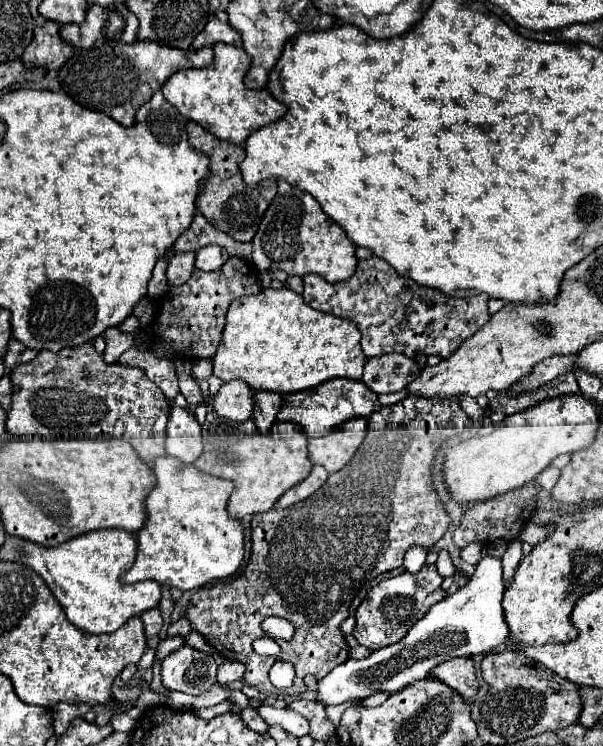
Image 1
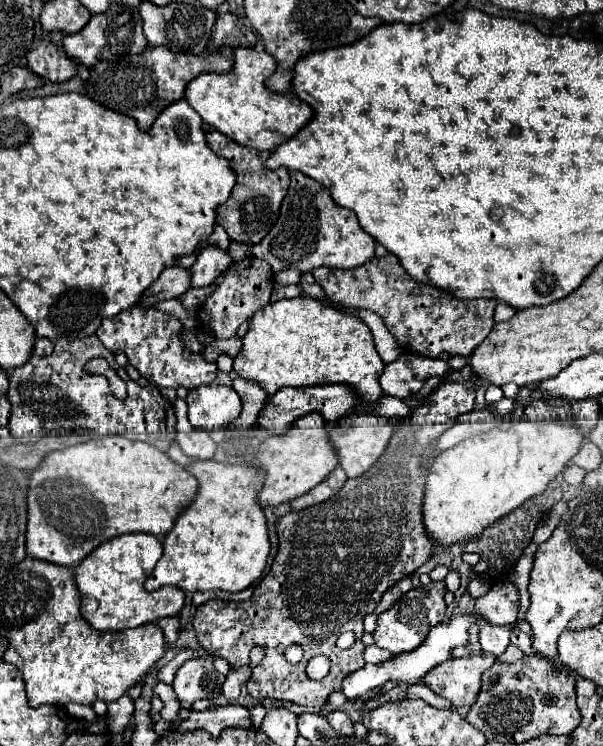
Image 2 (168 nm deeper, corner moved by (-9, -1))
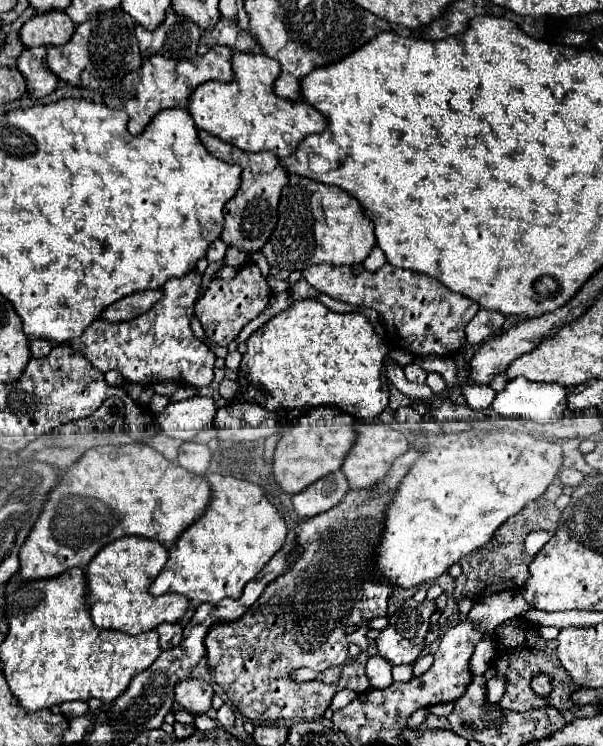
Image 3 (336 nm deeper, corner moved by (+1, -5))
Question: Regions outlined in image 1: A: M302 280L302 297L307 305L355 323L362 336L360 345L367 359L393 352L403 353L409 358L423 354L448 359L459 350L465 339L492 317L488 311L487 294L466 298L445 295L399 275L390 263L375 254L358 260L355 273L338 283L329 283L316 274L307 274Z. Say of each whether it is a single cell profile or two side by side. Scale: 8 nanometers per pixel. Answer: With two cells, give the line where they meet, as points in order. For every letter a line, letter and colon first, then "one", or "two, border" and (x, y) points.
A: one

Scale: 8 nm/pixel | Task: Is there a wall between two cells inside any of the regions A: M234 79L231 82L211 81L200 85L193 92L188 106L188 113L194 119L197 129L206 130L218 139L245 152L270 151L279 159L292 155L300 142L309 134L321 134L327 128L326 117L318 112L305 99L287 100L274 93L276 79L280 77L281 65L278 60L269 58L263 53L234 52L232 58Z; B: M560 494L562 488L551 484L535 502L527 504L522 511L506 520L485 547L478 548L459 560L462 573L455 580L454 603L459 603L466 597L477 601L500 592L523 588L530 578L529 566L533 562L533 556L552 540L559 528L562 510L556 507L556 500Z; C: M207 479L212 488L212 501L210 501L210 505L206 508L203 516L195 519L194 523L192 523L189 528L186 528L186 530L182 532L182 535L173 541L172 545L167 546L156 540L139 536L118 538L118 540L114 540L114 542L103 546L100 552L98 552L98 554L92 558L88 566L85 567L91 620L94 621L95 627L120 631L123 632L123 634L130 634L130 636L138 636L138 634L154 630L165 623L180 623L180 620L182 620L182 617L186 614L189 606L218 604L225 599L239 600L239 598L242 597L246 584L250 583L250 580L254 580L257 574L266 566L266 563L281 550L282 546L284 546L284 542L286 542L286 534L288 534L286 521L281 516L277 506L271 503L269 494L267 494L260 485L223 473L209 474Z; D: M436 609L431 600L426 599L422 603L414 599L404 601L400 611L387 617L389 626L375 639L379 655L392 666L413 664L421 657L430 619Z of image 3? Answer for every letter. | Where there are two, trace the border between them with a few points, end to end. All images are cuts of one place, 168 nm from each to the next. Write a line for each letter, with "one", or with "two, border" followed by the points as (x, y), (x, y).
A: one
B: two, border (554, 531), (536, 529), (524, 539), (524, 550), (532, 556)
C: two, border (168, 546), (167, 559), (148, 590), (153, 595), (168, 592), (182, 594), (192, 605)
D: one

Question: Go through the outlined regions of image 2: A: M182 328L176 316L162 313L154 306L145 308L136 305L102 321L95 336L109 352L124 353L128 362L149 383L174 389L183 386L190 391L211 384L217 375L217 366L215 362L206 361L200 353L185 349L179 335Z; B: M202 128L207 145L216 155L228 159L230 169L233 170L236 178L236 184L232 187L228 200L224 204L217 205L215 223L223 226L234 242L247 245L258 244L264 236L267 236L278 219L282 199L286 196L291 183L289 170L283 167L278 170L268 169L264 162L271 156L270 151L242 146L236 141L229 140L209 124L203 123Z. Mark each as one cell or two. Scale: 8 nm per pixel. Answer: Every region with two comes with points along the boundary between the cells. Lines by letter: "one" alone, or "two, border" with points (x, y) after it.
A: one
B: one

